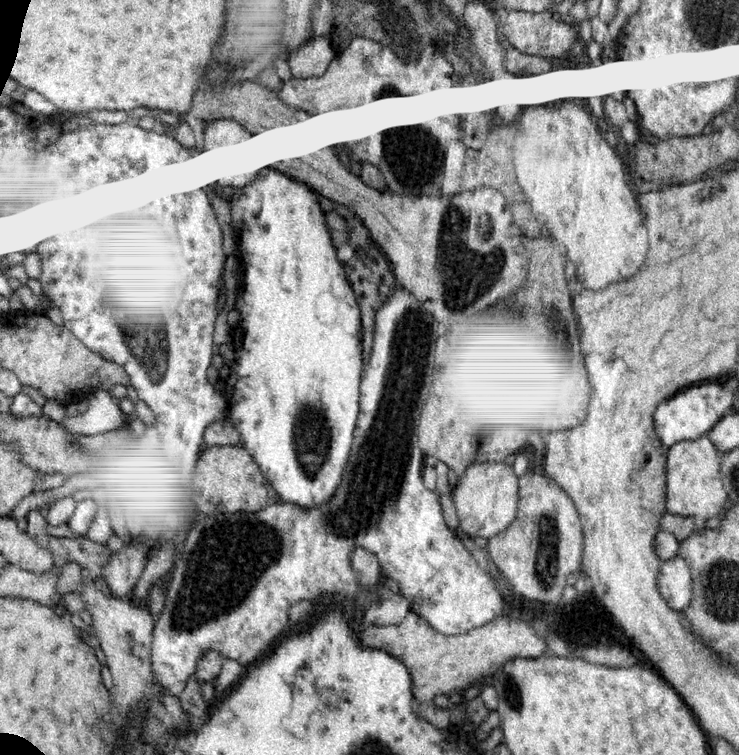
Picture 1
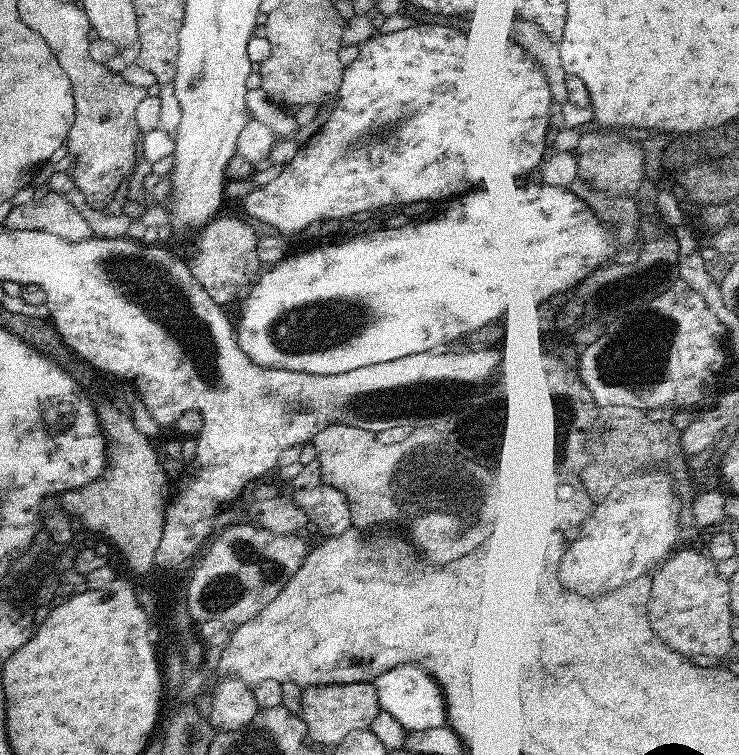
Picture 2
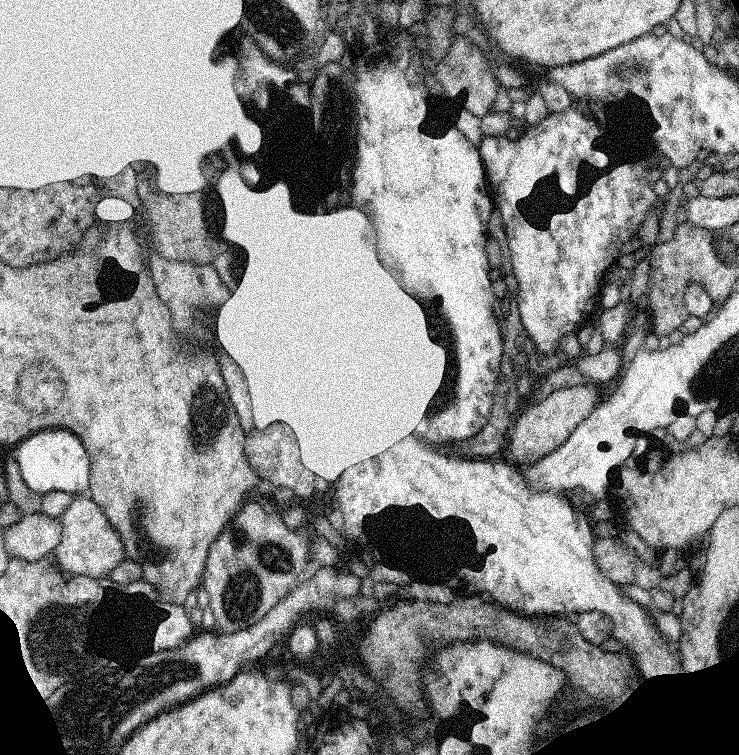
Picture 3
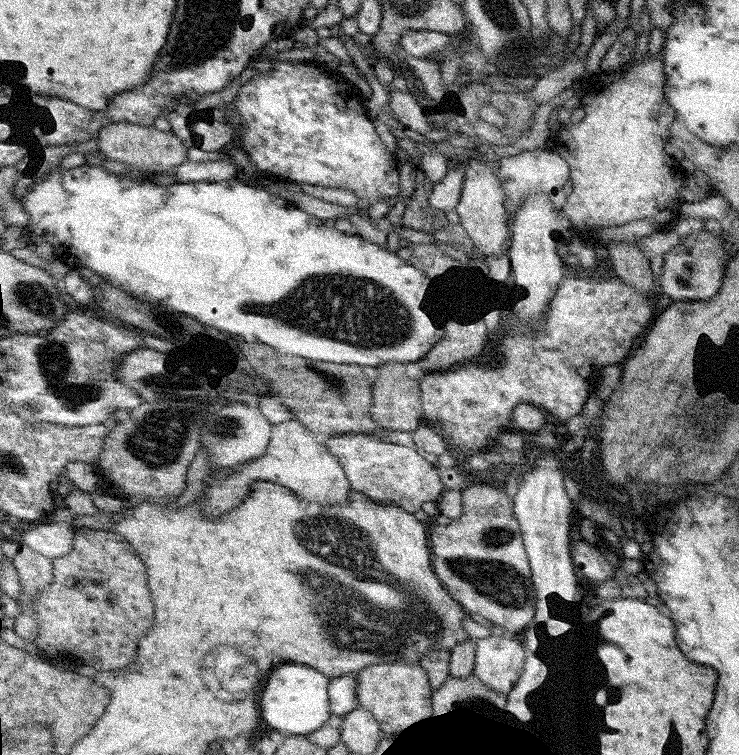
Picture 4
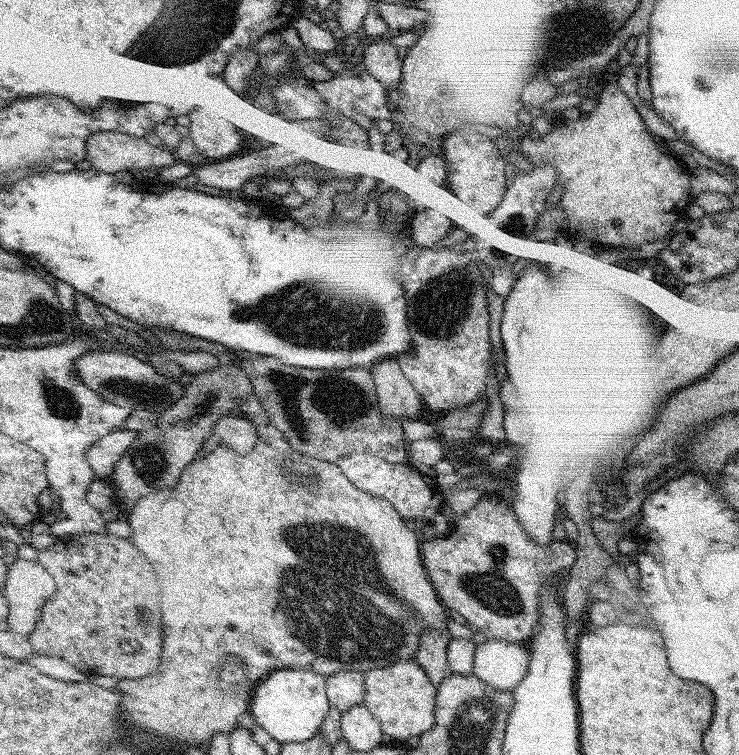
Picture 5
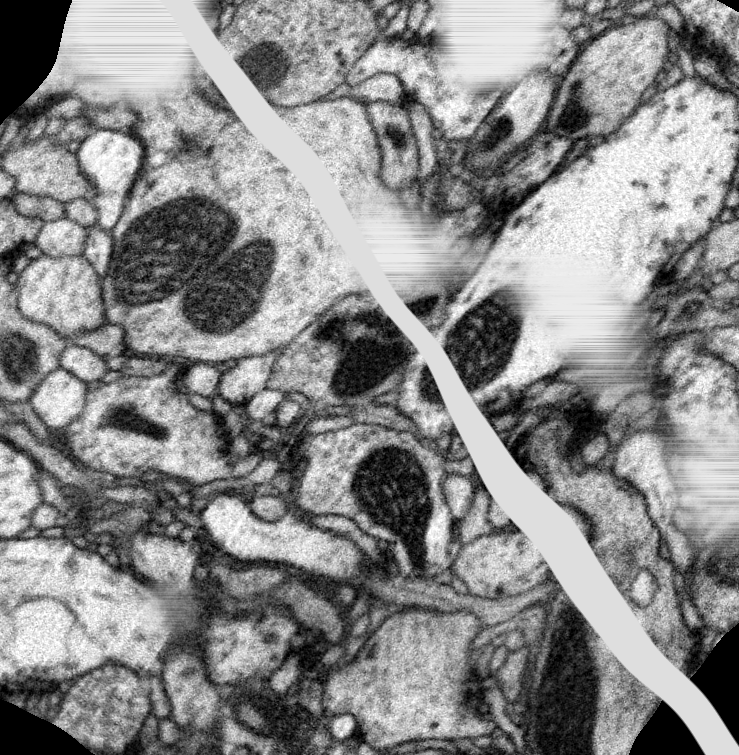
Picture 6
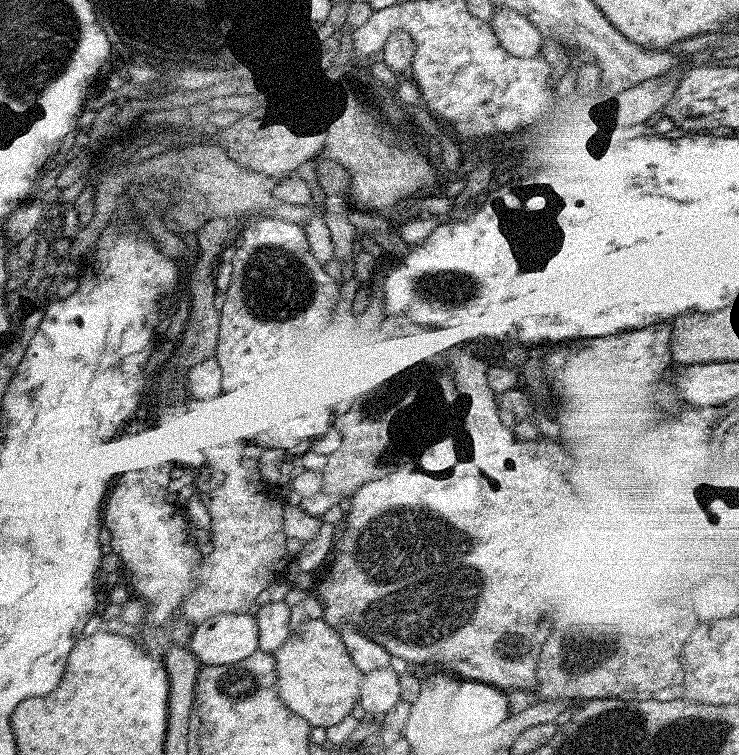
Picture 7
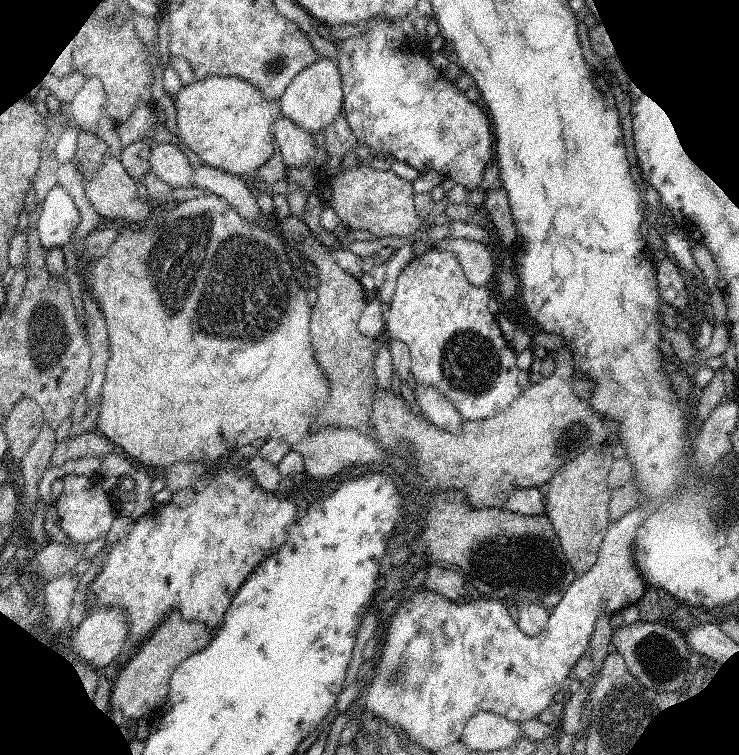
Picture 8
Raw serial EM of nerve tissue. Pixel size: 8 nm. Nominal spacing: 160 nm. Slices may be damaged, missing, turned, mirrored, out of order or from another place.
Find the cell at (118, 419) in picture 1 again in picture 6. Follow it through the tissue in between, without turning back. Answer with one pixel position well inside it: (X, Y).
(459, 491)

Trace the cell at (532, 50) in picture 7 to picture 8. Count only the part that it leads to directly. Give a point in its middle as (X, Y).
(487, 731)

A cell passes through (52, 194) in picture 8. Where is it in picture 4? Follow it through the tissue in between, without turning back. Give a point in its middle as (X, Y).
(297, 700)

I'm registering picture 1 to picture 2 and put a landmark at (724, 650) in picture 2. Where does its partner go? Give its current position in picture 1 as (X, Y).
(722, 145)

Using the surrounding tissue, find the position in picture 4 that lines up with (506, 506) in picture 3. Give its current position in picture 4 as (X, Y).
(546, 314)

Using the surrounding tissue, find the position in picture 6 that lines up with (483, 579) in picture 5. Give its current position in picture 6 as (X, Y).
(138, 408)

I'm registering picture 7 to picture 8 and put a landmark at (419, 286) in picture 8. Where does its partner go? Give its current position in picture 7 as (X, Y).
(276, 431)

